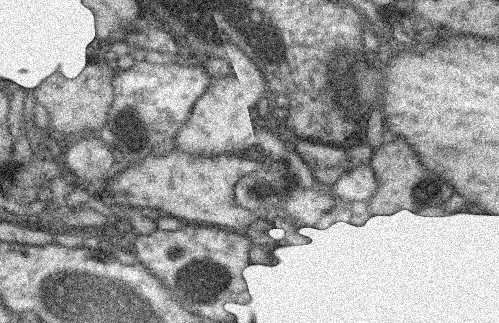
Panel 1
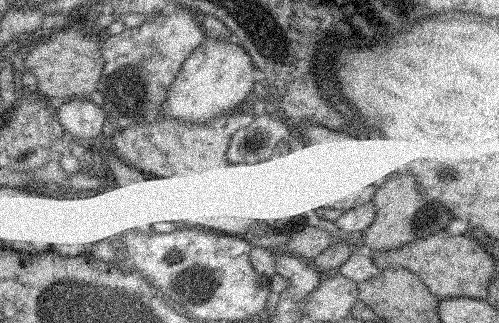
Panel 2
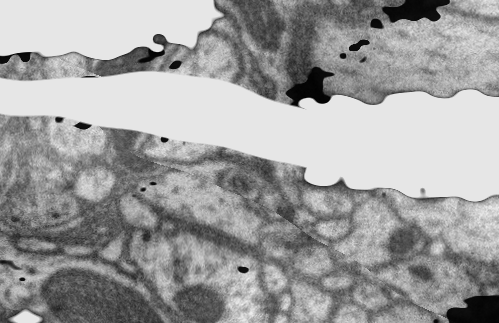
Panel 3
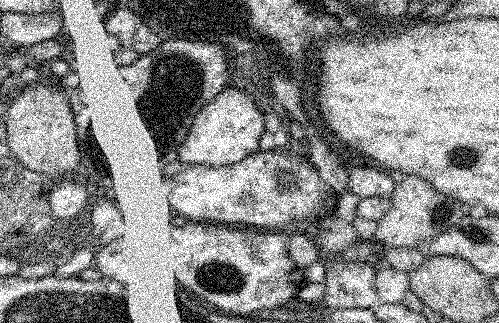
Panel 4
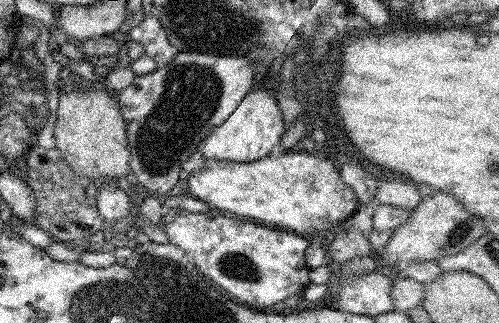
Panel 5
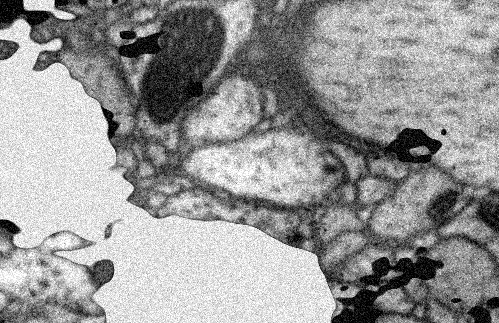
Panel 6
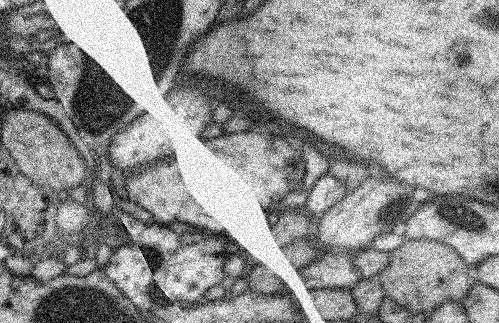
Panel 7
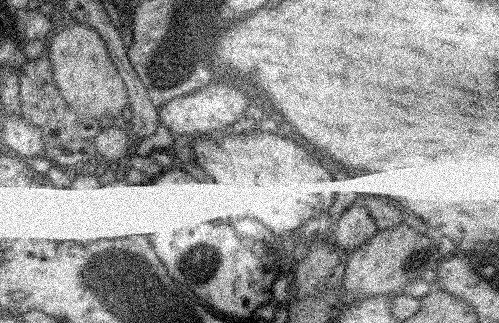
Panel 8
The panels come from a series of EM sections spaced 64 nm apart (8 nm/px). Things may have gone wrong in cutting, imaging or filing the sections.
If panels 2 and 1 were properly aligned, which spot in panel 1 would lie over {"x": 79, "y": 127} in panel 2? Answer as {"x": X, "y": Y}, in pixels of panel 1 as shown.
{"x": 86, "y": 175}

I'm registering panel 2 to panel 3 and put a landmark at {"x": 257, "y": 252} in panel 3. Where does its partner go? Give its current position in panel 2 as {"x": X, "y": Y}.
{"x": 249, "y": 241}

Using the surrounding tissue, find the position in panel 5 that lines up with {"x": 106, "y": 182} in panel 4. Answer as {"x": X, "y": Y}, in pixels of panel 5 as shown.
{"x": 152, "y": 182}

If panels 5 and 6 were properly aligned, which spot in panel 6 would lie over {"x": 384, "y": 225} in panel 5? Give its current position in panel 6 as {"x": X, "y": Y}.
{"x": 374, "y": 193}

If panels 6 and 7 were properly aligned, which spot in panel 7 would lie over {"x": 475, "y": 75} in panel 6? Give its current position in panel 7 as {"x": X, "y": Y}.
{"x": 430, "y": 76}

